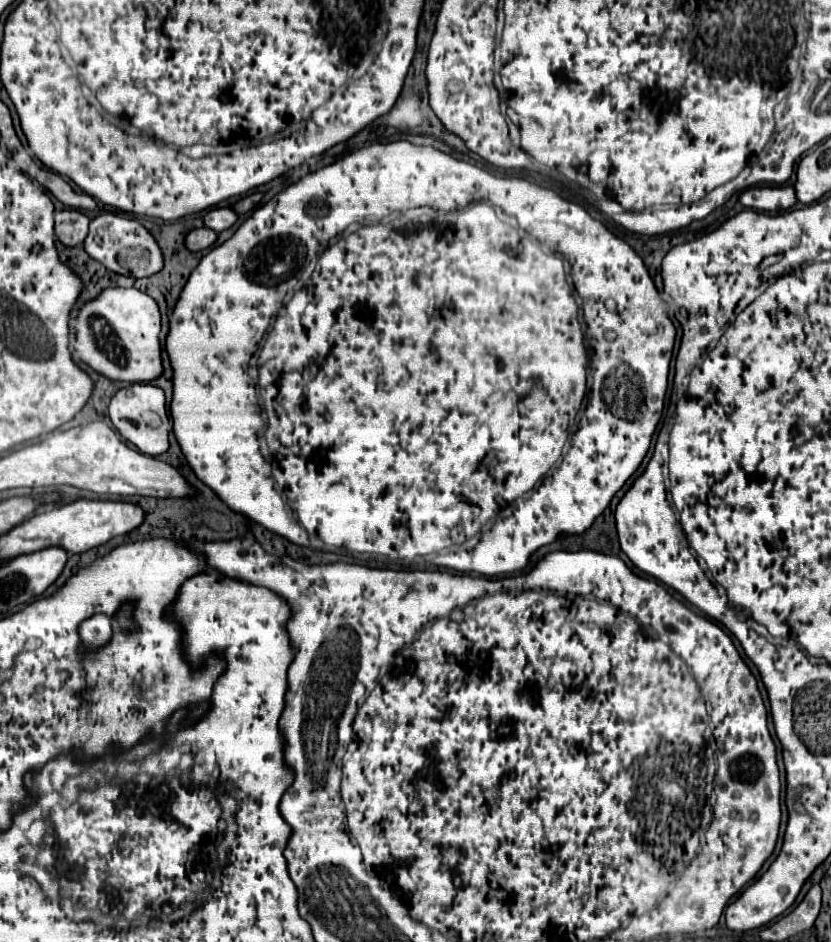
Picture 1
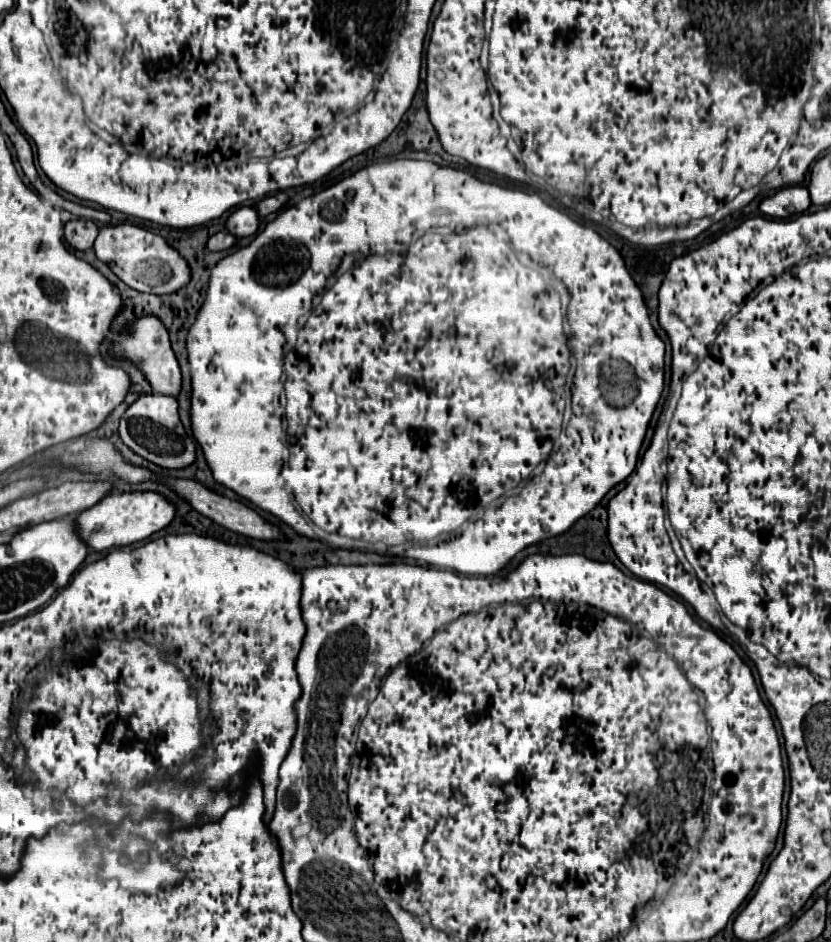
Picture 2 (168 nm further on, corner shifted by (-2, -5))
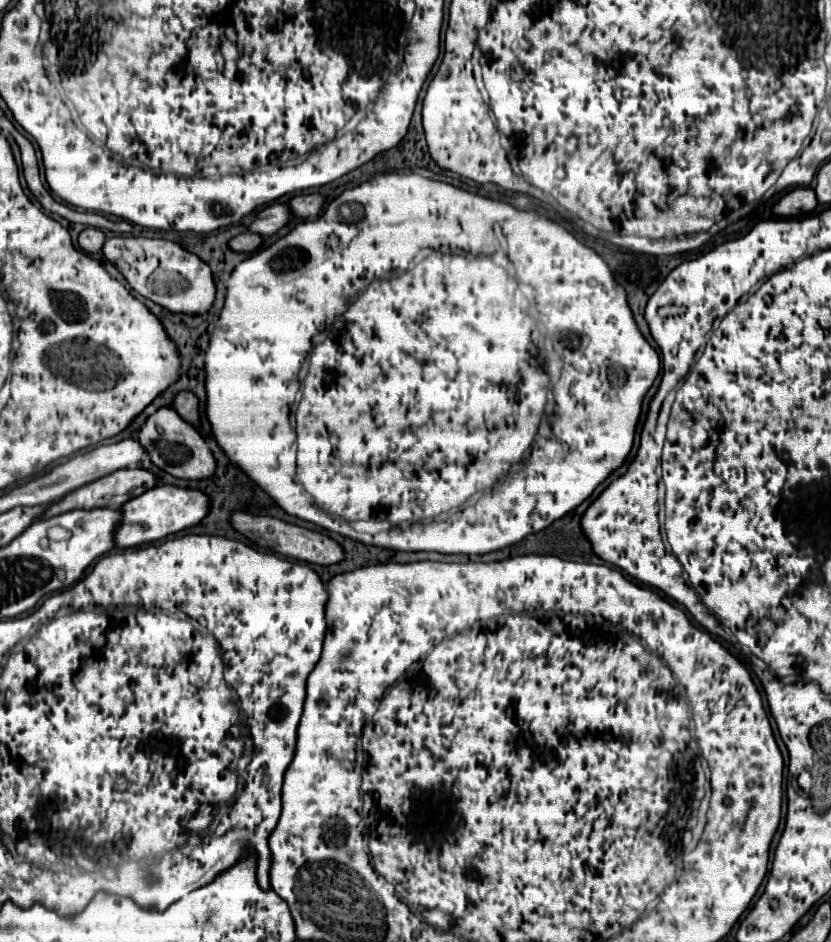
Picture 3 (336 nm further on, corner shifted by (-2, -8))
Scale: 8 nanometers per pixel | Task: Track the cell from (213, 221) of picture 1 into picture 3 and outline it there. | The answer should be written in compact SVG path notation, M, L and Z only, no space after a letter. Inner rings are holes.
M272 204L266 206L262 212L256 214L254 222L250 224L250 232L256 232L260 236L272 236L280 228L284 228L290 222L290 206L288 204Z

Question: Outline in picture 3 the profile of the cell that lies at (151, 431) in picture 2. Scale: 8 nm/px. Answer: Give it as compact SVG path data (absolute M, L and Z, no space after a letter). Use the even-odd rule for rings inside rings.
M172 406L160 408L152 416L148 416L146 424L142 426L142 430L138 434L134 434L134 438L146 446L148 458L160 470L164 470L176 478L202 480L202 478L210 478L210 474L214 474L214 470L216 470L216 460L214 460L212 450L208 448L206 440L200 436L200 432L192 424L182 420Z

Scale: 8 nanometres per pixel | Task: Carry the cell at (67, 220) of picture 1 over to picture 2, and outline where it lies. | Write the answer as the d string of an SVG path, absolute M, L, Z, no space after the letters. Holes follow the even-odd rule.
M72 219L64 225L64 239L70 247L86 251L94 245L94 239L98 235L98 225L88 219Z

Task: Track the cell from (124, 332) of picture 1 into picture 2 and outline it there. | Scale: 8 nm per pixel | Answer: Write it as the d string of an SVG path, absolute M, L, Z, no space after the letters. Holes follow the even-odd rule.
M148 313L148 315L134 317L124 329L118 331L116 339L108 347L108 353L110 353L110 357L114 357L118 361L132 363L144 375L144 379L150 383L154 393L174 395L174 397L178 395L180 383L182 383L180 367L178 367L178 361L170 347L168 331L166 331L166 327L162 327L162 321L156 315Z

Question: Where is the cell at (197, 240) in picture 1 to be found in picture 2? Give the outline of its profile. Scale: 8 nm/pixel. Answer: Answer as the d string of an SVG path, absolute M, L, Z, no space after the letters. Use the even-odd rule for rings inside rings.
M220 231L220 233L214 233L214 235L208 239L206 245L208 245L210 251L224 251L224 249L232 247L234 241L236 241L234 235L228 235L226 231Z

